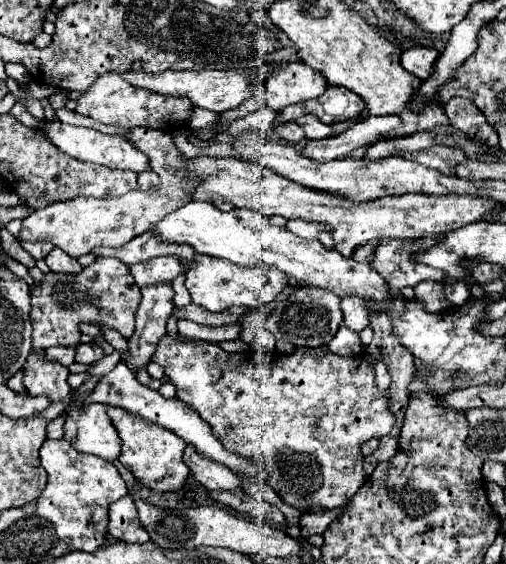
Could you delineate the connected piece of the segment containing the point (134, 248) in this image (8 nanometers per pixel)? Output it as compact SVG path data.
M152 232L140 234L134 240L122 244L122 248L94 248L96 256L112 256L122 260L124 264L134 262L145 262L153 257L164 256L165 254L178 254L180 258L192 262L194 260L194 248L186 244L164 244L152 236Z

